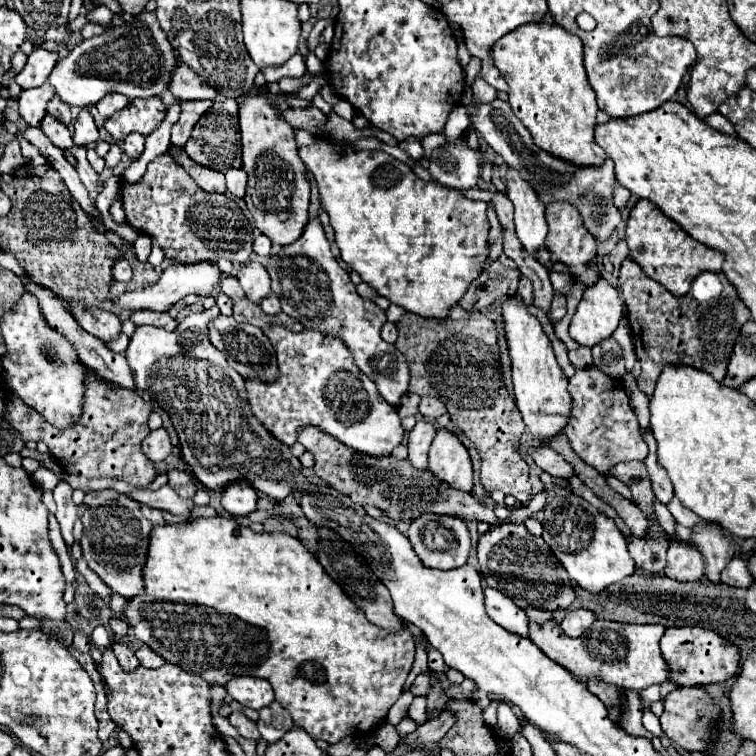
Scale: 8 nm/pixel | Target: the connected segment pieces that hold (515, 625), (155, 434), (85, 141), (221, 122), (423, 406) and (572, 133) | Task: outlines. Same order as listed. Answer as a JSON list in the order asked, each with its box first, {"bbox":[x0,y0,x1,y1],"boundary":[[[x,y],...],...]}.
[{"bbox":[485,587,529,637],"boundary":[[[487,587],[485,589],[485,609],[487,615],[501,625],[503,629],[517,633],[521,637],[529,635],[529,617],[523,609],[519,609],[509,597],[505,597],[501,591]]]},{"bbox":[143,427,171,461],"boundary":[[[163,427],[151,431],[143,439],[143,453],[151,461],[163,461],[171,453],[171,441],[169,441],[169,435],[167,435],[167,431]]]},{"bbox":[73,107,99,147],"boundary":[[[87,107],[79,111],[79,115],[77,115],[75,123],[73,123],[73,129],[75,129],[75,133],[73,133],[73,141],[75,141],[75,145],[83,145],[83,147],[87,147],[87,145],[97,143],[97,139],[99,139],[97,125],[95,125],[93,115],[89,113]]]},{"bbox":[185,99,241,171],"boundary":[[[223,99],[215,101],[213,107],[201,115],[197,121],[193,135],[185,143],[185,151],[195,159],[197,163],[203,163],[205,167],[227,171],[231,167],[241,167],[241,139],[239,139],[239,103],[235,99]]]},{"bbox":[419,397,445,421],"boundary":[[[421,397],[421,403],[419,403],[419,413],[427,419],[427,421],[435,421],[437,417],[441,417],[445,413],[445,405],[435,399],[435,397]]]},{"bbox":[491,23,607,165],"boundary":[[[527,23],[495,41],[495,45],[491,47],[491,59],[509,85],[511,109],[531,131],[537,147],[549,151],[555,157],[579,165],[599,165],[603,157],[607,157],[605,151],[593,139],[593,127],[597,123],[597,103],[595,91],[591,89],[587,81],[587,71],[583,67],[583,41],[577,35],[571,35],[555,23]]]}]

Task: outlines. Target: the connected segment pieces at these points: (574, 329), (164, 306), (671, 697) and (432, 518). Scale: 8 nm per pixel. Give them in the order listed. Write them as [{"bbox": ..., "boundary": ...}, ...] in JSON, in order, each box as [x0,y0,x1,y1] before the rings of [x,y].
[{"bbox":[569,281,623,345],"boundary":[[[605,281],[595,283],[593,291],[583,291],[571,325],[569,335],[581,345],[597,345],[613,335],[623,317],[623,301],[619,293]]]},{"bbox":[117,261,223,311],"boundary":[[[197,261],[197,263],[189,263],[189,265],[183,265],[183,263],[173,263],[169,265],[161,279],[157,281],[157,285],[151,285],[151,287],[145,287],[145,289],[135,289],[135,291],[129,291],[129,293],[123,293],[117,303],[123,307],[123,309],[129,309],[129,311],[135,311],[135,309],[153,309],[153,311],[167,311],[173,303],[177,303],[179,299],[183,299],[185,295],[199,295],[199,297],[211,297],[217,293],[217,287],[223,279],[223,273],[219,271],[219,267],[215,263],[209,263],[209,261]]]},{"bbox":[659,687,721,753],"boundary":[[[677,687],[663,699],[663,705],[665,705],[665,711],[659,717],[661,729],[675,745],[683,747],[689,753],[693,751],[705,753],[715,747],[721,735],[721,727],[719,727],[721,707],[703,687]]]},{"bbox":[407,513,471,569],"boundary":[[[425,513],[417,519],[411,521],[411,527],[407,531],[407,537],[419,555],[419,559],[433,569],[455,569],[467,563],[467,555],[471,549],[471,539],[469,539],[469,529],[459,517],[451,515],[435,515],[435,513]]]}]

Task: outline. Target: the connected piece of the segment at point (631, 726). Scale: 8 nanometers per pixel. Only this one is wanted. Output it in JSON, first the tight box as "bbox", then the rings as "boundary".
{"bbox":[619,691,661,749],"boundary":[[[625,691],[619,725],[621,725],[623,729],[627,729],[629,735],[643,735],[643,737],[647,737],[647,739],[651,739],[651,741],[655,743],[655,749],[661,749],[661,745],[659,745],[659,741],[655,739],[655,735],[649,733],[649,731],[643,727],[641,717],[643,717],[643,707],[641,707],[641,701],[639,701],[637,691]]]}

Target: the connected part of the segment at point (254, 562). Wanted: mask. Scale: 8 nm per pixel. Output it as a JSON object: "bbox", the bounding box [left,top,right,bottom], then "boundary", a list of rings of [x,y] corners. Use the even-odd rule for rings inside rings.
{"bbox":[123,517,415,743],"boundary":[[[199,517],[191,519],[187,523],[165,523],[151,531],[149,535],[149,549],[147,549],[147,563],[143,567],[143,583],[145,589],[141,595],[135,595],[127,599],[127,605],[123,609],[125,621],[133,627],[135,637],[149,645],[159,657],[163,657],[167,663],[179,665],[185,671],[205,679],[211,685],[227,685],[237,675],[249,675],[249,677],[261,677],[267,679],[275,691],[275,699],[281,703],[283,709],[289,711],[295,725],[303,727],[315,741],[323,739],[327,743],[337,743],[347,735],[361,737],[363,733],[369,733],[375,725],[381,723],[383,717],[387,717],[389,707],[397,701],[397,697],[403,691],[403,683],[411,671],[413,657],[415,657],[415,641],[409,631],[391,633],[385,631],[373,623],[369,623],[363,615],[363,611],[339,589],[335,581],[325,573],[325,569],[319,565],[319,561],[305,551],[305,547],[297,541],[297,537],[291,537],[287,533],[255,533],[249,527],[239,525],[235,519],[227,517]]]}

